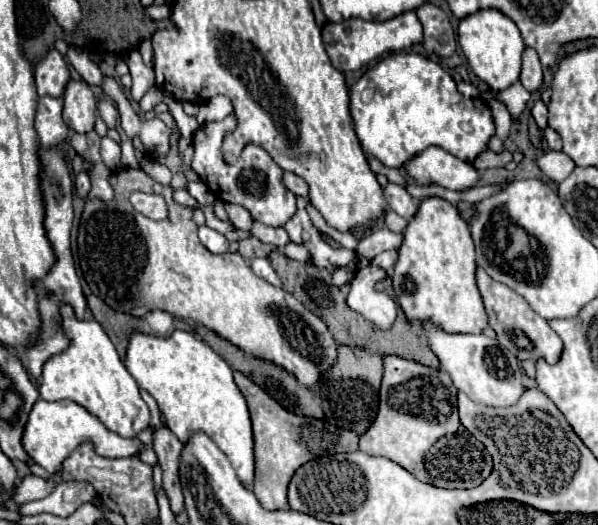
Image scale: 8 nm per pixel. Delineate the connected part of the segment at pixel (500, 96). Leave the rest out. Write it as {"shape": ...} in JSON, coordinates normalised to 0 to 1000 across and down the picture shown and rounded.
{"shape":[[[863,154],[860,162],[853,162],[853,166],[843,170],[839,177],[809,177],[806,185],[809,185],[813,192],[819,192],[819,189],[833,189],[833,192],[843,196],[846,208],[853,211],[856,230],[866,230],[870,219],[876,215],[876,208],[880,208],[880,200],[883,200],[883,192],[886,192],[890,181],[873,166],[870,154]]]}

